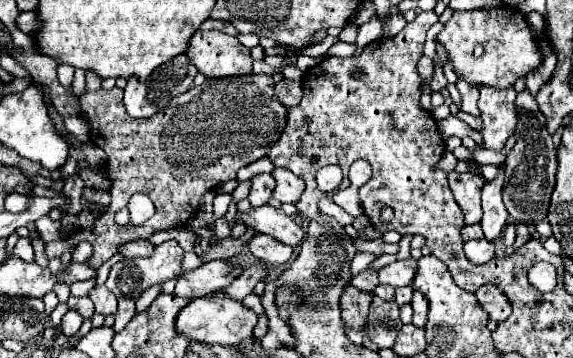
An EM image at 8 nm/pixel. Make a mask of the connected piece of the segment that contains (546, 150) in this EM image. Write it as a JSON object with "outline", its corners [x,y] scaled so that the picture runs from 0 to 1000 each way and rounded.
{"outline":[[[916,321],[902,338],[902,399],[888,427],[888,450],[881,466],[881,528],[878,567],[888,578],[888,606],[895,617],[930,617],[955,601],[958,556],[969,528],[969,483],[972,483],[972,416],[965,405],[962,377],[955,372],[951,332],[937,321]]]}

